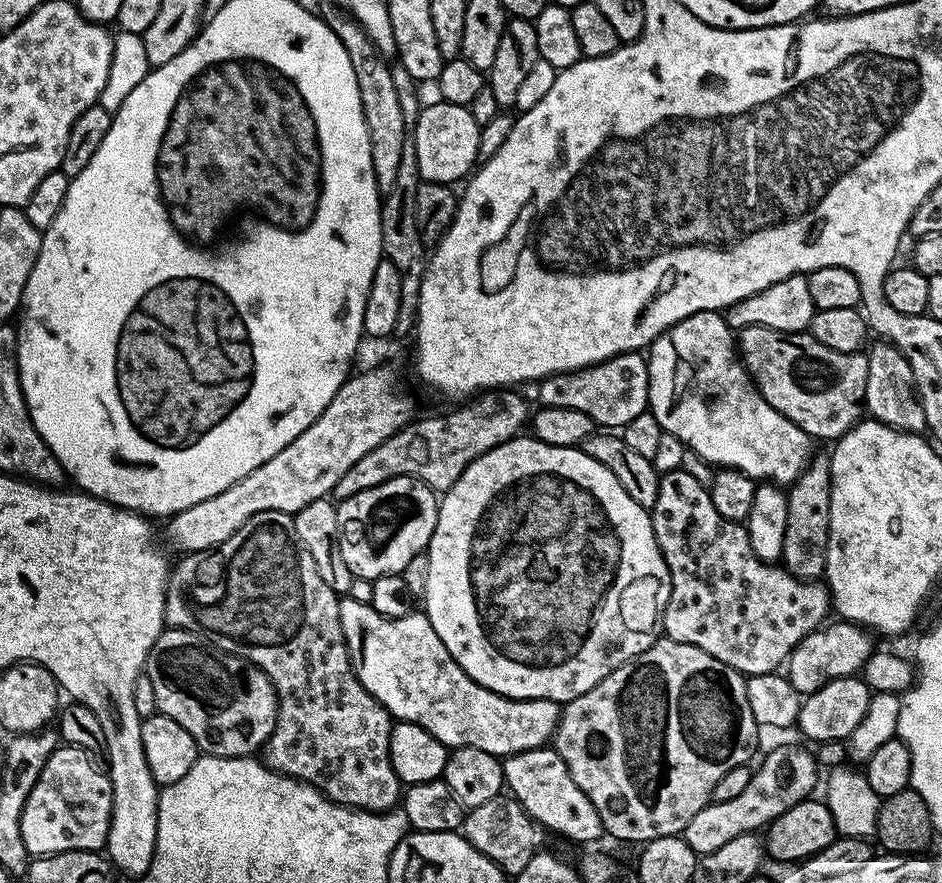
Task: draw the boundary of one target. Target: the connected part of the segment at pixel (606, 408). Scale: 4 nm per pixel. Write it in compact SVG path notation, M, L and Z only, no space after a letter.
M639 351L621 352L588 368L546 376L538 388L543 407L582 410L601 429L620 430L648 408L648 362Z

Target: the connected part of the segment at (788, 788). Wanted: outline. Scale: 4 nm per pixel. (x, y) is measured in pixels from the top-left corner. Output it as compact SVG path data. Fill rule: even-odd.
M776 748L752 773L750 783L742 794L729 798L727 802L713 804L709 802L684 827L684 840L698 854L718 850L718 846L726 846L733 838L747 836L763 829L772 823L786 810L798 806L809 799L816 788L816 770L818 763L815 755L804 748Z

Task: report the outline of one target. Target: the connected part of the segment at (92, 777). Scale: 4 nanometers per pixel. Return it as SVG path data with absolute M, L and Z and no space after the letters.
M58 746L52 751L46 766L42 766L42 774L38 774L38 782L34 790L30 790L30 798L26 798L26 806L22 810L22 842L26 842L29 857L74 850L100 852L107 845L108 831L112 825L112 783L107 771L96 764L99 763L93 757L77 748Z

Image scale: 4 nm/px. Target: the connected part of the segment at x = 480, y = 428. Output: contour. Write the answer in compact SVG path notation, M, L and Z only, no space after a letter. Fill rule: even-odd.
M484 390L475 398L461 403L453 412L448 412L445 416L428 416L425 420L419 418L413 419L404 428L399 428L386 442L374 446L370 454L365 454L338 478L334 490L330 496L333 501L339 502L346 498L354 498L354 494L362 494L362 490L370 490L370 486L378 486L382 482L390 482L390 478L399 476L409 476L418 478L426 486L430 486L432 491L437 494L443 494L451 490L454 482L462 478L466 466L482 454L510 442L515 436L521 435L530 424L530 408L528 412L528 400L524 396L519 396L516 390Z

